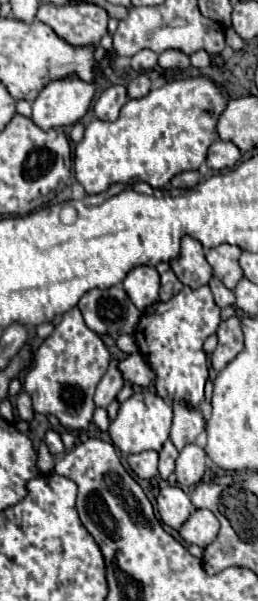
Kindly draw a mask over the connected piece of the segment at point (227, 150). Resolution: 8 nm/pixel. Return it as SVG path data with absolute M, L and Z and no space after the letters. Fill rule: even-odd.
M214 141L208 149L208 157L206 157L206 165L210 169L216 171L224 171L224 169L232 169L240 159L240 151L238 147L234 147L232 143L226 141Z

